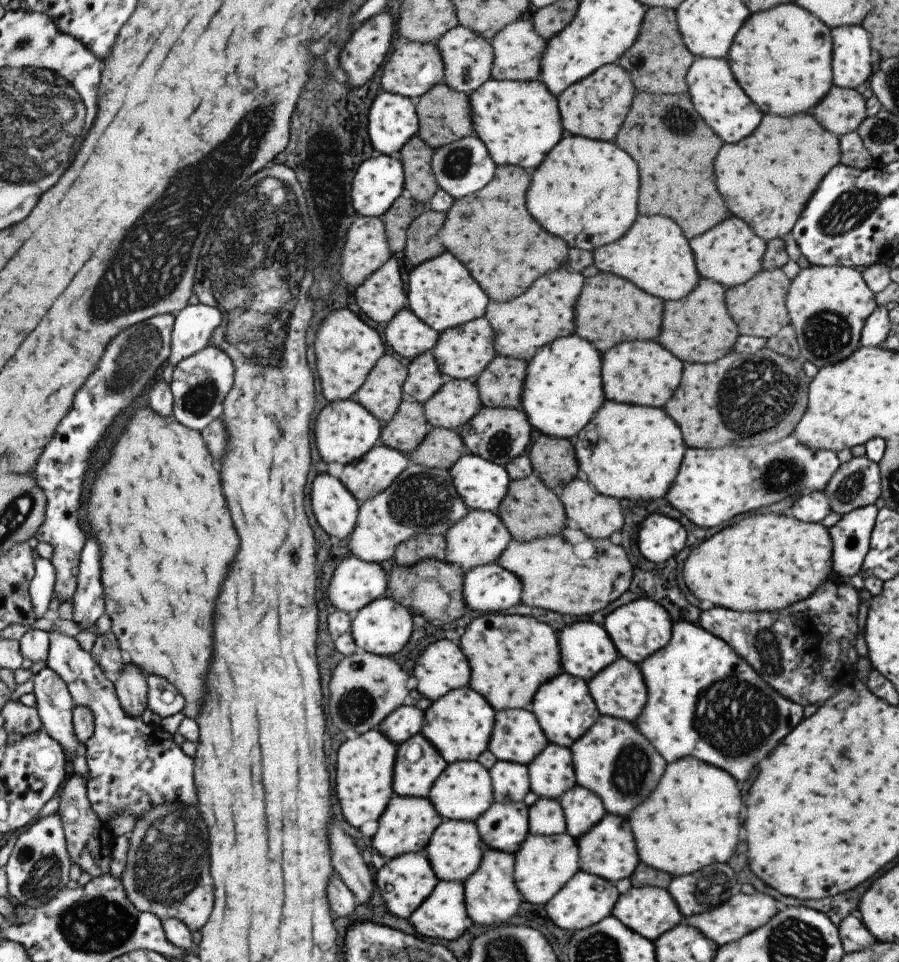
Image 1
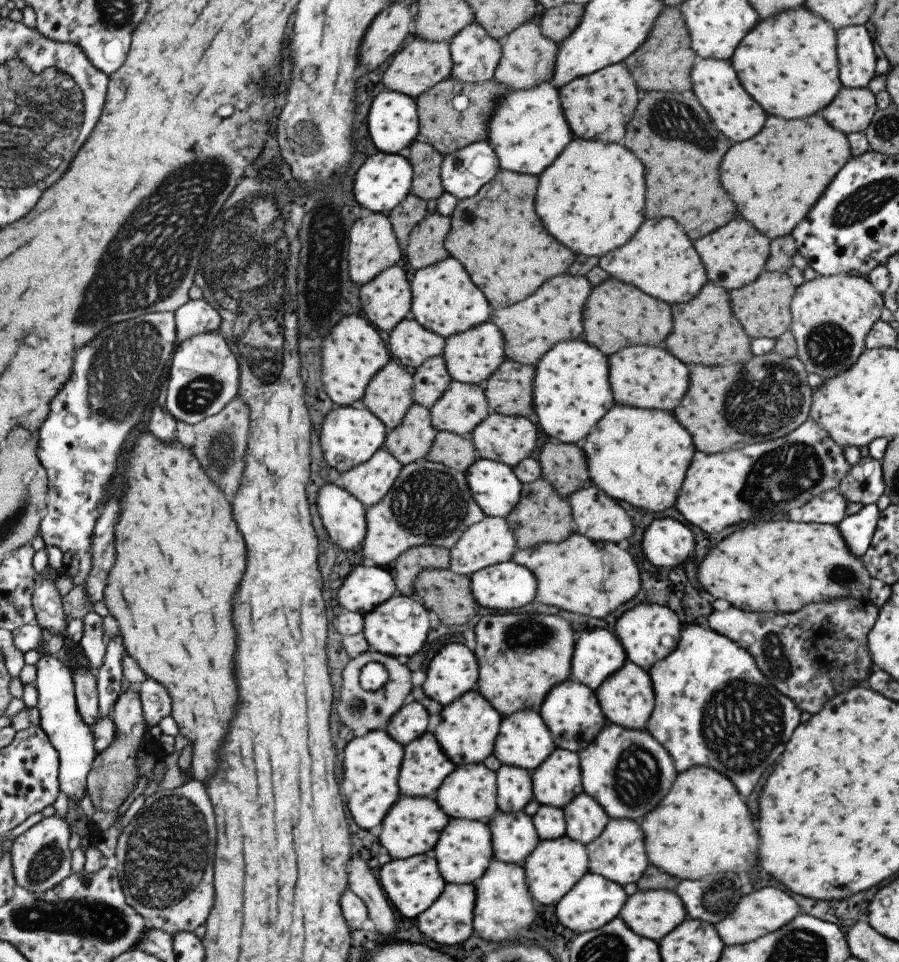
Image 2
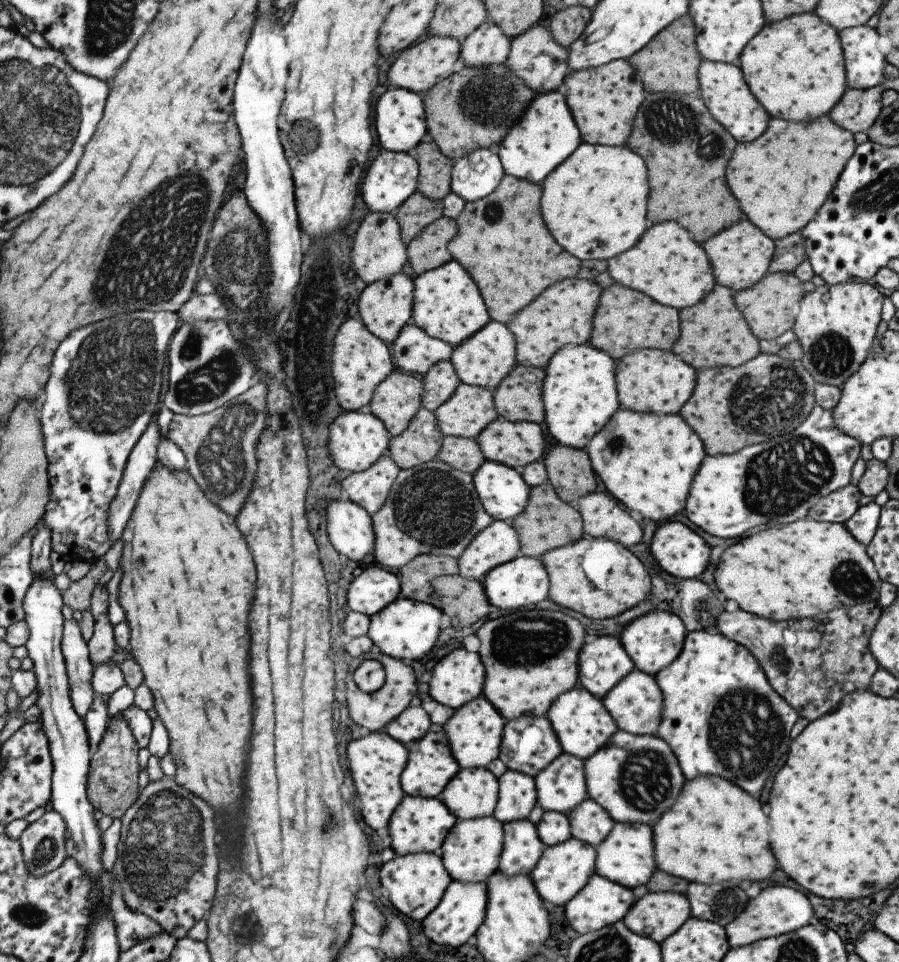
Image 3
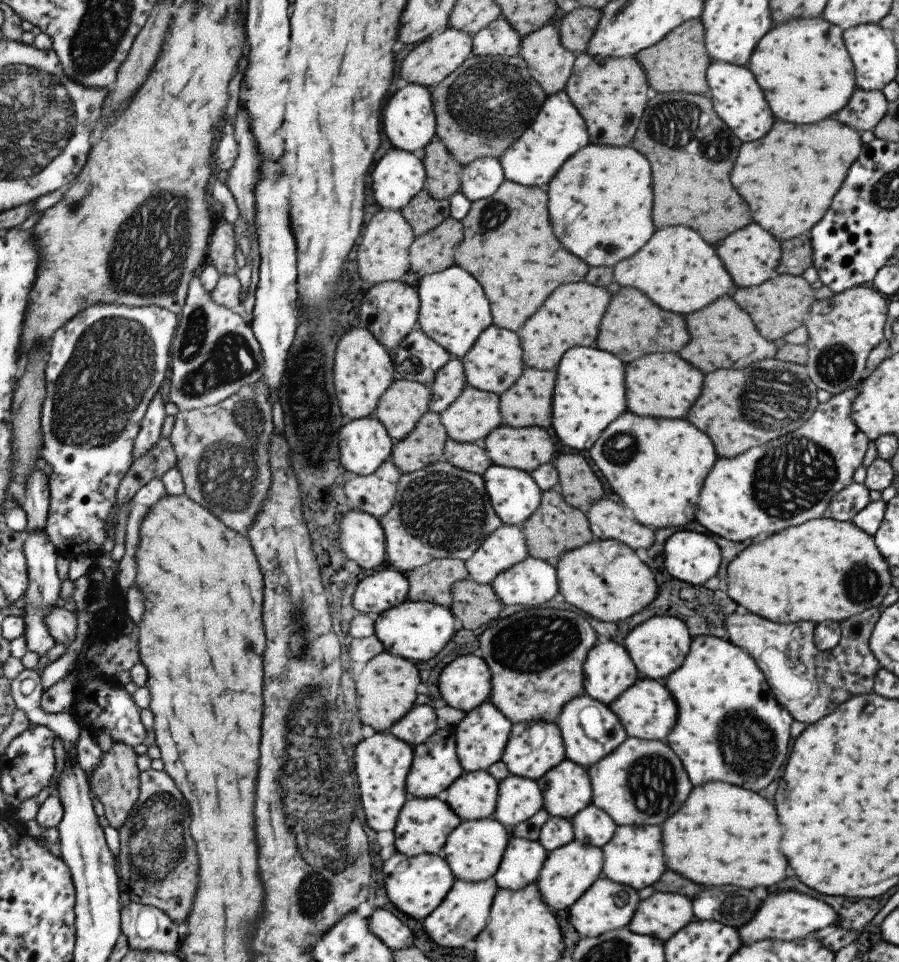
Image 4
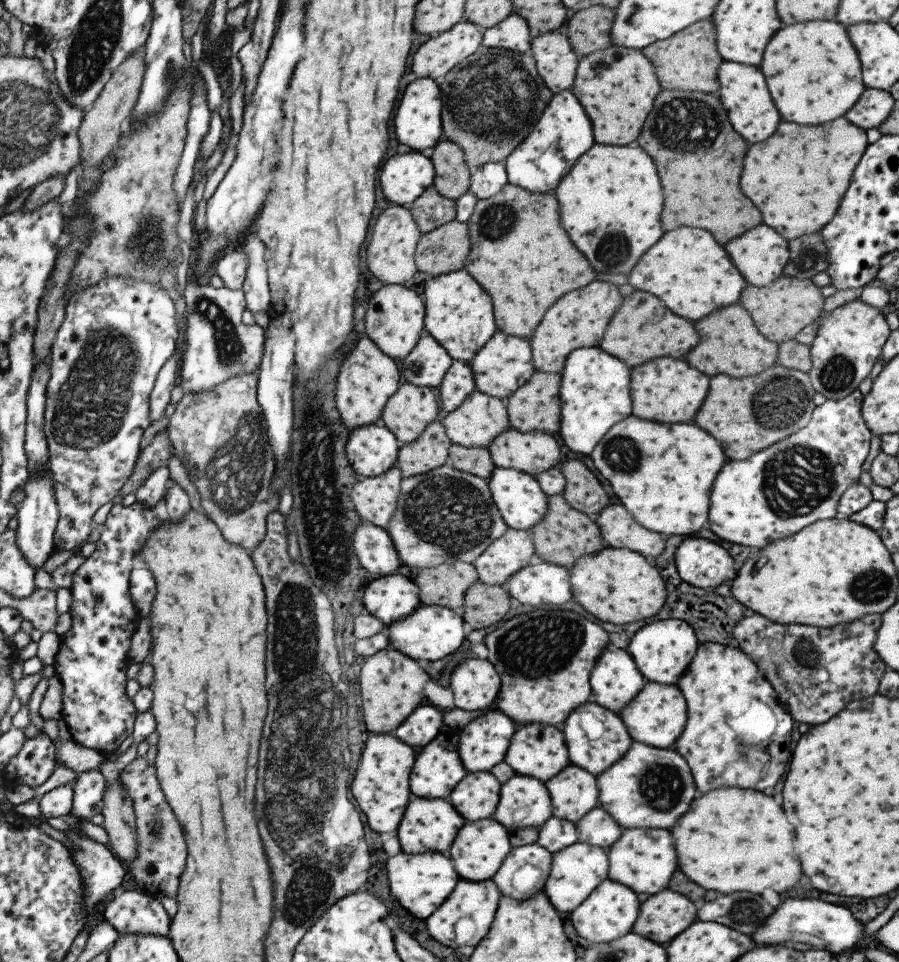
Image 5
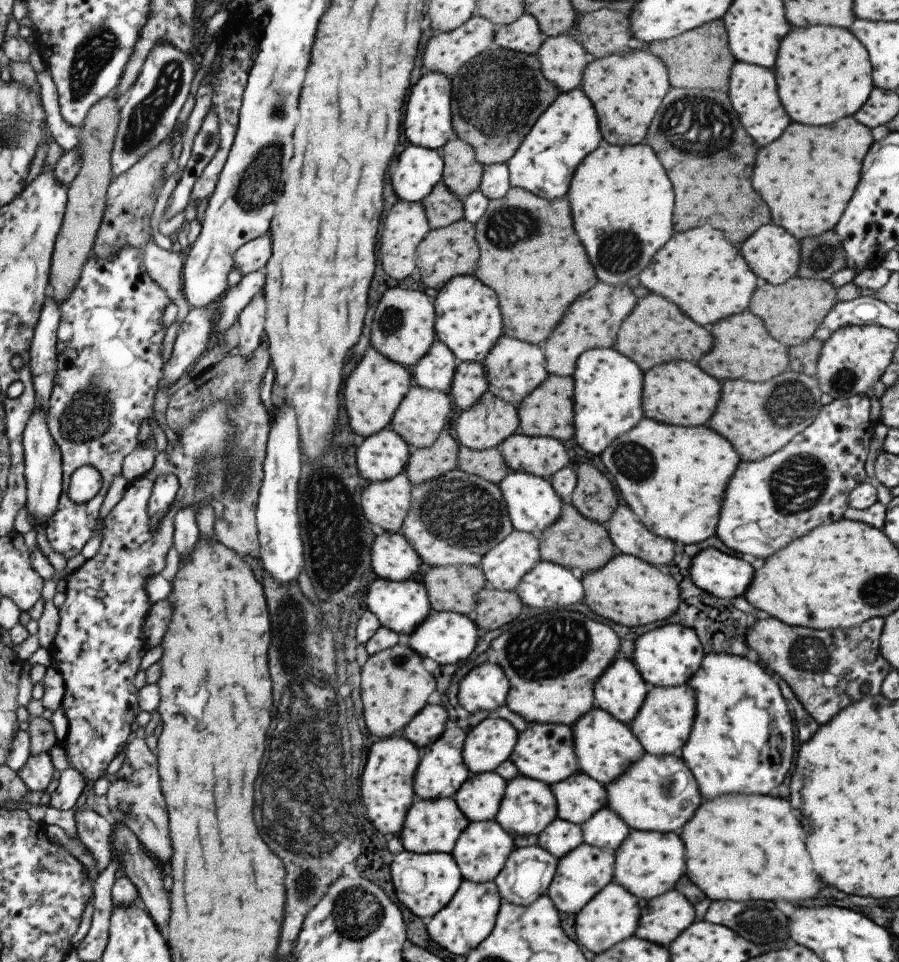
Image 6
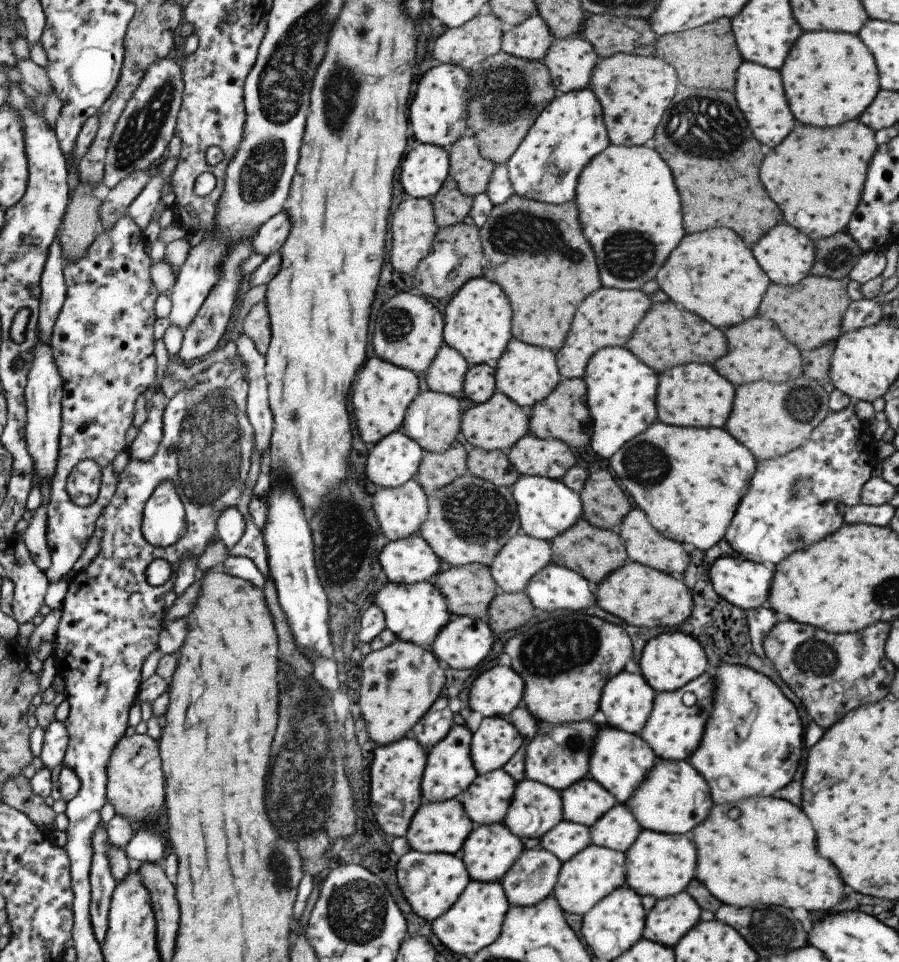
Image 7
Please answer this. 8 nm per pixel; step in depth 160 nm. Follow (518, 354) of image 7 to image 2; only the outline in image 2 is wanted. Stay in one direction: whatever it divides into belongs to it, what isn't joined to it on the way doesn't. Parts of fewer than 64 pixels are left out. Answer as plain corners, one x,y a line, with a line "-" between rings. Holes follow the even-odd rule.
493,322
479,324
478,327
469,328
461,334
453,335
444,340
443,352
440,355
445,362
447,375
463,384
480,385
489,379
489,376
499,368
499,364
506,360
503,347
503,336

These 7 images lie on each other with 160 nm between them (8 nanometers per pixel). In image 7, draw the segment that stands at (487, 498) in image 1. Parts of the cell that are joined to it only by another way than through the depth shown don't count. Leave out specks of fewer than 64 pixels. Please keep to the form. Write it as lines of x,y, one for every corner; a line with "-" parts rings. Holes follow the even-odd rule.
518,475
509,487
516,504
520,532
550,541
555,535
566,531
582,516
582,502
578,493
567,488
561,480
535,475

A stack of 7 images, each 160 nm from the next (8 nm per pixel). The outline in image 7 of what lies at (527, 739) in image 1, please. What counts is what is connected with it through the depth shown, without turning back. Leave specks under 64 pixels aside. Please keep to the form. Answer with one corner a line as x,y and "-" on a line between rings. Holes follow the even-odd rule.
590,720
564,725
539,725
535,736
524,746
525,779
562,791
588,774
588,758
597,726

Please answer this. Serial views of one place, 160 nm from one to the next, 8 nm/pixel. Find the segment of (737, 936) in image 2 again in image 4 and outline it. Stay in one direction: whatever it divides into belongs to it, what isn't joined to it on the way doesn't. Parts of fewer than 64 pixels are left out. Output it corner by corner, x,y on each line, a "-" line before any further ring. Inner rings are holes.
777,892
777,894
771,894
765,900
761,900
761,904
757,905
753,918
736,931
741,945
767,939
790,941
802,939
809,933
815,933
827,925
834,925
835,917
835,911
831,907
823,904
821,900
815,900
813,896
799,894
799,892

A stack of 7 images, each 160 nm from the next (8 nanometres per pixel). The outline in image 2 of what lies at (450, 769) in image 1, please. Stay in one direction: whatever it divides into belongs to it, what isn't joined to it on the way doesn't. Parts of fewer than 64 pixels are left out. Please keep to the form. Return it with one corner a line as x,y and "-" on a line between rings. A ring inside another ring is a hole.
482,763
456,767
435,792
434,800
449,819
489,820
496,812
496,777

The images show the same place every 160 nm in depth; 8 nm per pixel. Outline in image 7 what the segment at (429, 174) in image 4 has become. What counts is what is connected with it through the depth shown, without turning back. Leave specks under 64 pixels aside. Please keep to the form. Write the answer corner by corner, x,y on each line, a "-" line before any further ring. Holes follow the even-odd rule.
463,134
451,144
448,161
448,176
455,181
460,193
474,197
485,192
489,175
495,164
479,154
473,135

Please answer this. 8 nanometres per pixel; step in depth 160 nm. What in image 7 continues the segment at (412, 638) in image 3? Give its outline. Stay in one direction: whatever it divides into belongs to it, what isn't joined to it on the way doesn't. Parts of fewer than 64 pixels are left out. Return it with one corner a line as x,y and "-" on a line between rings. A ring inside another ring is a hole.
451,615
445,626
437,631
430,644
431,652
451,668
471,670
489,654
495,638
486,622

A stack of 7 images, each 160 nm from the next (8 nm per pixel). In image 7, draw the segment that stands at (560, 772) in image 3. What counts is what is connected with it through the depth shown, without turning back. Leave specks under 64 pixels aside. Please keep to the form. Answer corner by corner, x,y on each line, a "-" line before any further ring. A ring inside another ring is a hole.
589,776
577,780
559,791
562,802
562,820
591,826
617,801
607,789

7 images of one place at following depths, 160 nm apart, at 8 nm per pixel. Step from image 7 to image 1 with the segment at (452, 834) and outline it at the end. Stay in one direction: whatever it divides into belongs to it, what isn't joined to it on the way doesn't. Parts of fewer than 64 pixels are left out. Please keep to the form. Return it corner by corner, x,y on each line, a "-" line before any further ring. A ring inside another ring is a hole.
393,795
383,810
377,832
371,839
371,847
386,861
408,853
423,852
435,828
442,819
426,797
399,797

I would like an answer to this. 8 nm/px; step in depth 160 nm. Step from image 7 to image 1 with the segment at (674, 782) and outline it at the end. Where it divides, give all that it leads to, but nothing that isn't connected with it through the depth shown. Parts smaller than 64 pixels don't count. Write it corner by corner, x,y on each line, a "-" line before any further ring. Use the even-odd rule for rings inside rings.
599,715
593,726
579,736
568,750
571,752
576,785
596,794
606,813
626,818
629,810
639,804
639,796
645,798
653,790
666,768
665,760
634,728
634,724
609,716

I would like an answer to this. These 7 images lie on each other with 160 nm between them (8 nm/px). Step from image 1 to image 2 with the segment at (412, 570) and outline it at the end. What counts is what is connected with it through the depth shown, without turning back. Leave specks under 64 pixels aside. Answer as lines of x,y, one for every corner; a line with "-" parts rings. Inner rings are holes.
426,570
415,576
413,580
413,595
422,606
434,612
440,622
450,625
462,625
475,615
478,605
470,588
471,580
467,576
457,575
447,570

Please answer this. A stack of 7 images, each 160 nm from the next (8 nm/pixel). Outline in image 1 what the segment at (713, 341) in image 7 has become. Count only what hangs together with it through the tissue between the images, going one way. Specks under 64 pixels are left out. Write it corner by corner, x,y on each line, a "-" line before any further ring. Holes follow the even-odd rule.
599,271
595,276
584,278
583,288
581,288
579,298
575,302
573,318
575,322
574,333
579,338
583,338
583,340
587,340
587,342
593,344
599,354
603,354
609,348
613,348
624,340
656,340
655,336
659,334
659,324
661,324
662,320
663,303
659,298
650,296
643,292
643,290
636,288
631,282

